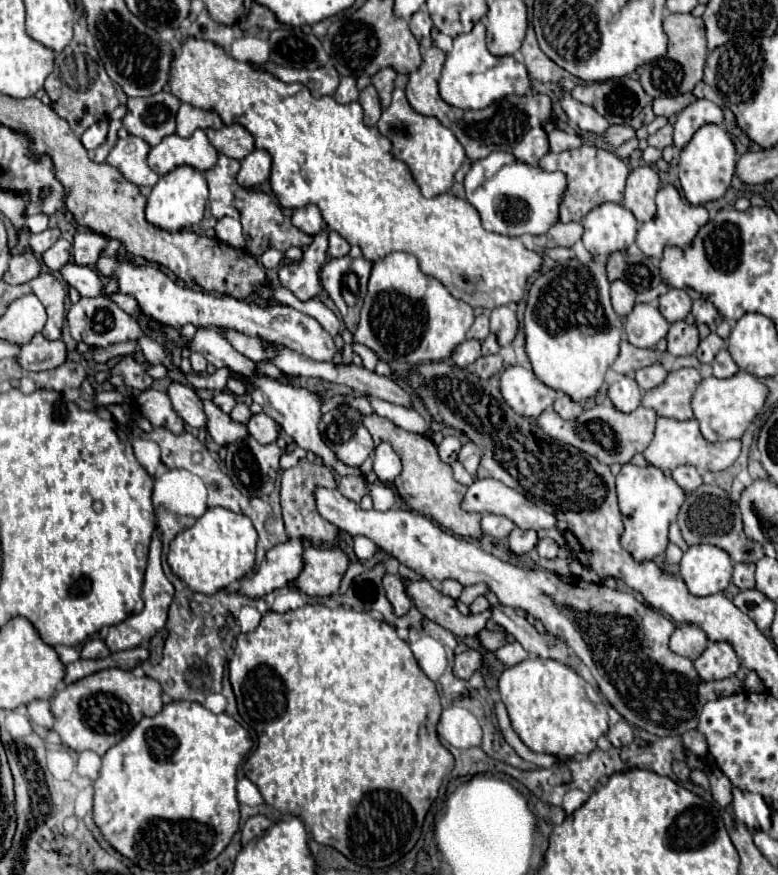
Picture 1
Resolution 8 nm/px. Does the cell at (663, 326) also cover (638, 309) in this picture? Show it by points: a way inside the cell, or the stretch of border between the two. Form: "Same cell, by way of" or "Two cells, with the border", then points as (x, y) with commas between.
Same cell, by way of (651, 315)

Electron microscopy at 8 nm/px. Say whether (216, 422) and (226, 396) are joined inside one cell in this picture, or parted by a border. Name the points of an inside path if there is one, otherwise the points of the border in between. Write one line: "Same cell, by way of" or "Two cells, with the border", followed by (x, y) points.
Two cells, with the border (212, 400), (219, 408), (221, 408), (221, 410), (223, 410), (223, 412), (226, 412), (229, 415)

